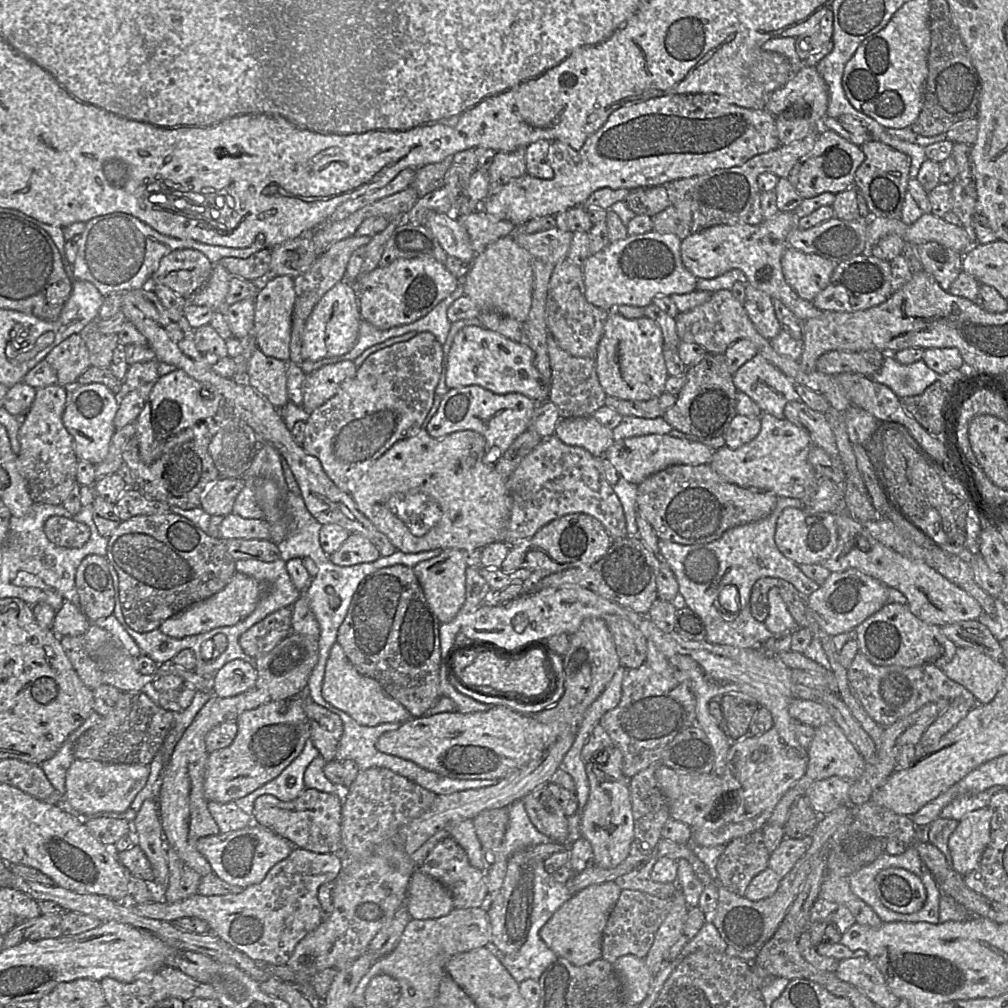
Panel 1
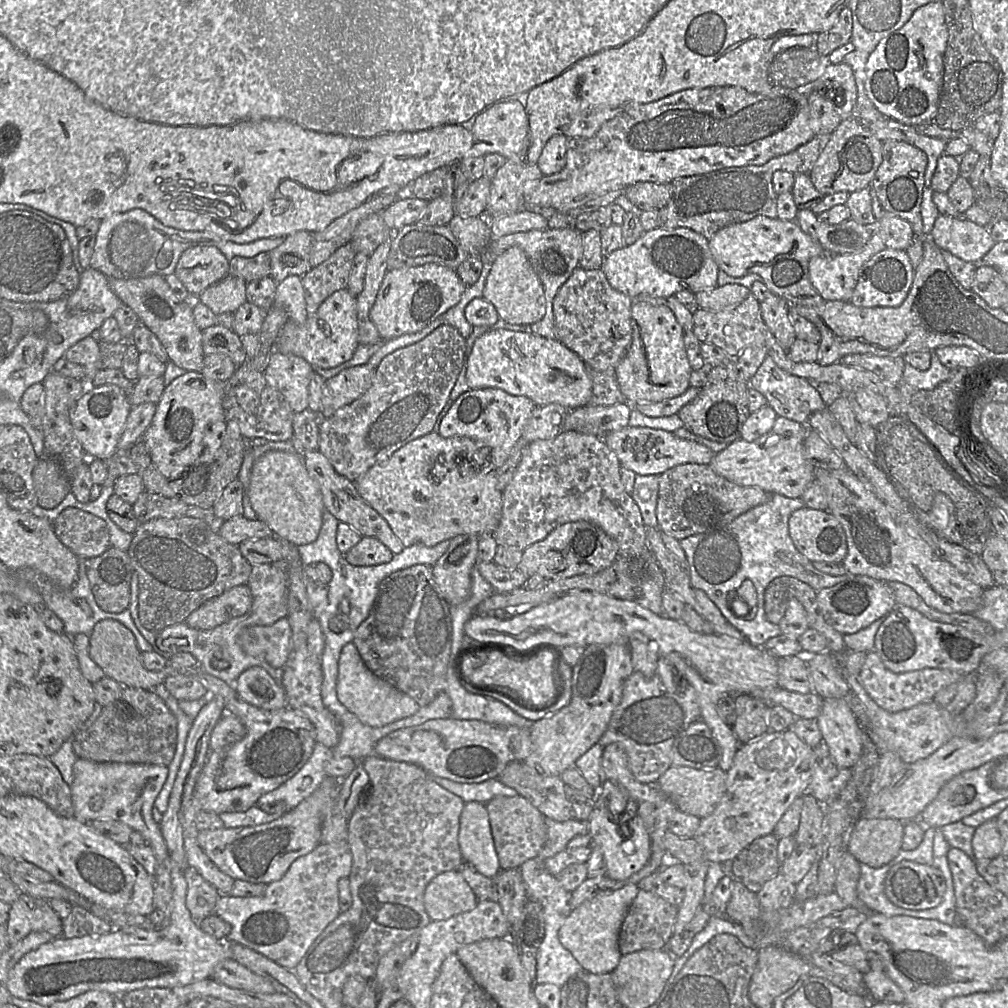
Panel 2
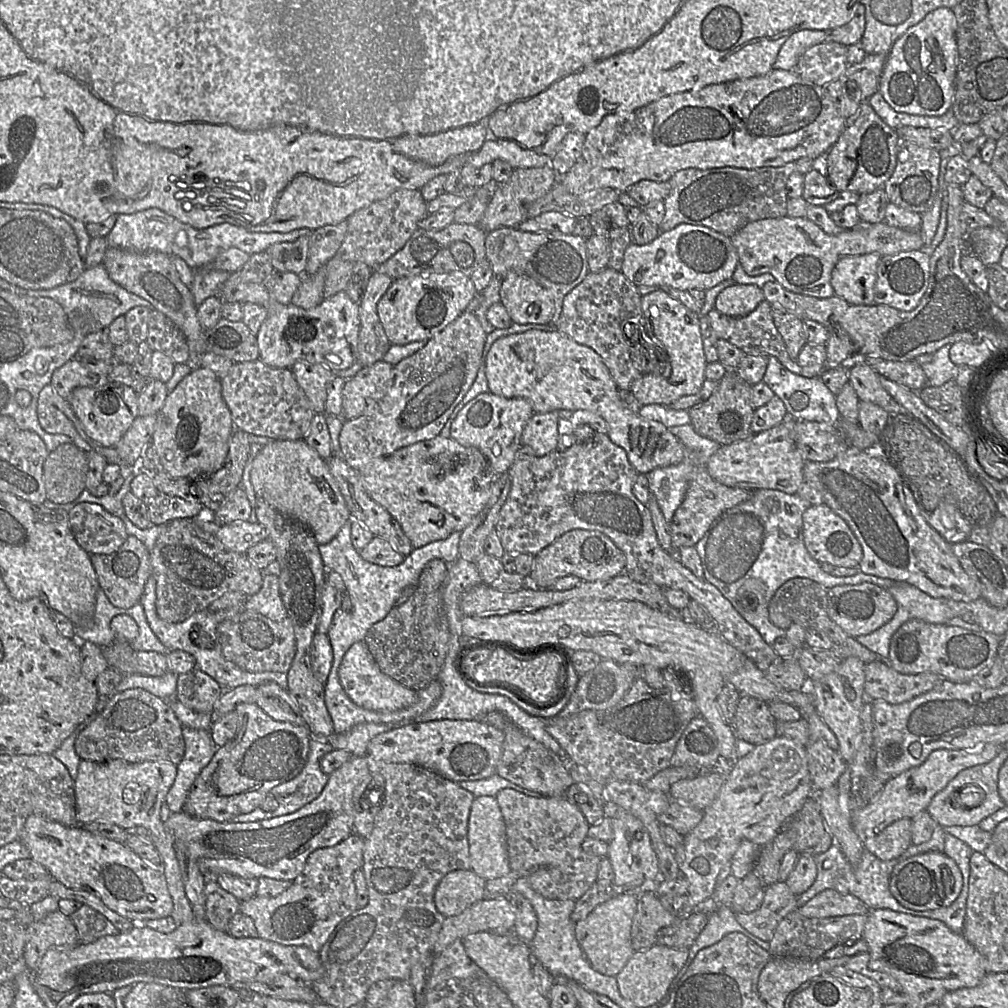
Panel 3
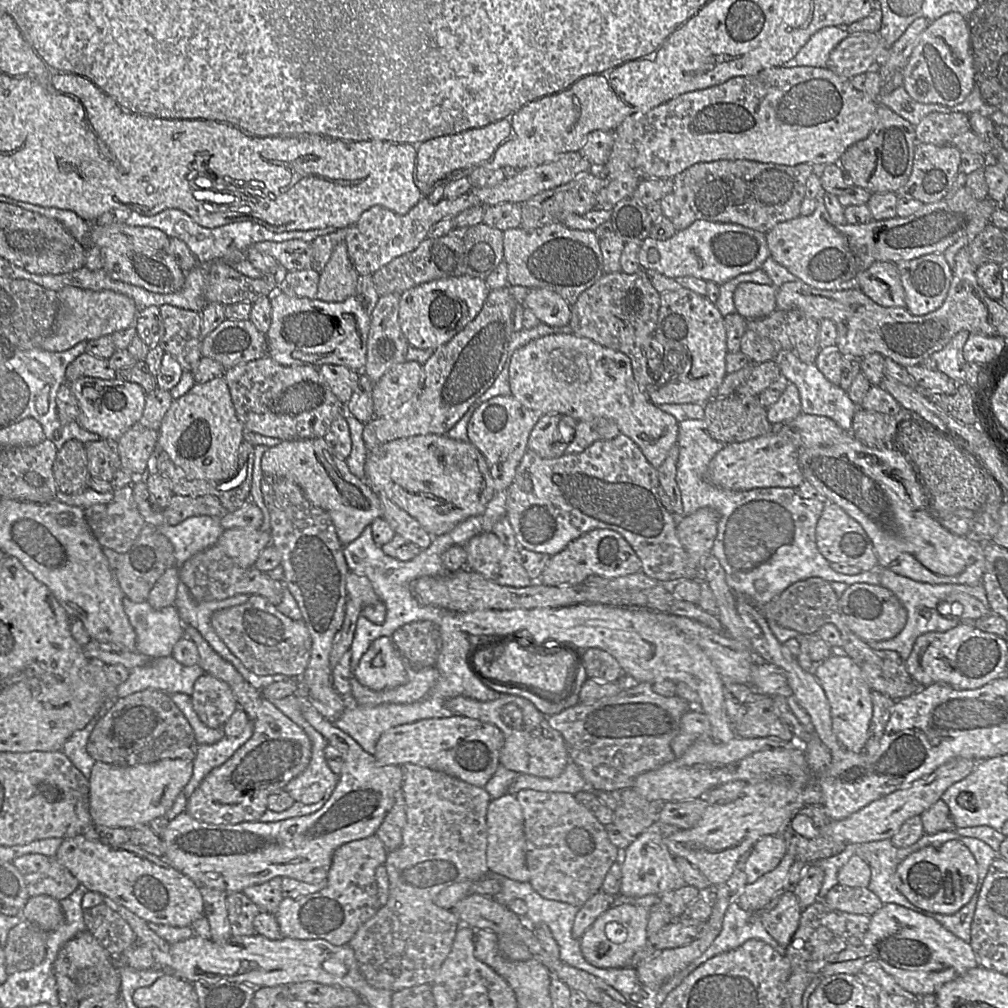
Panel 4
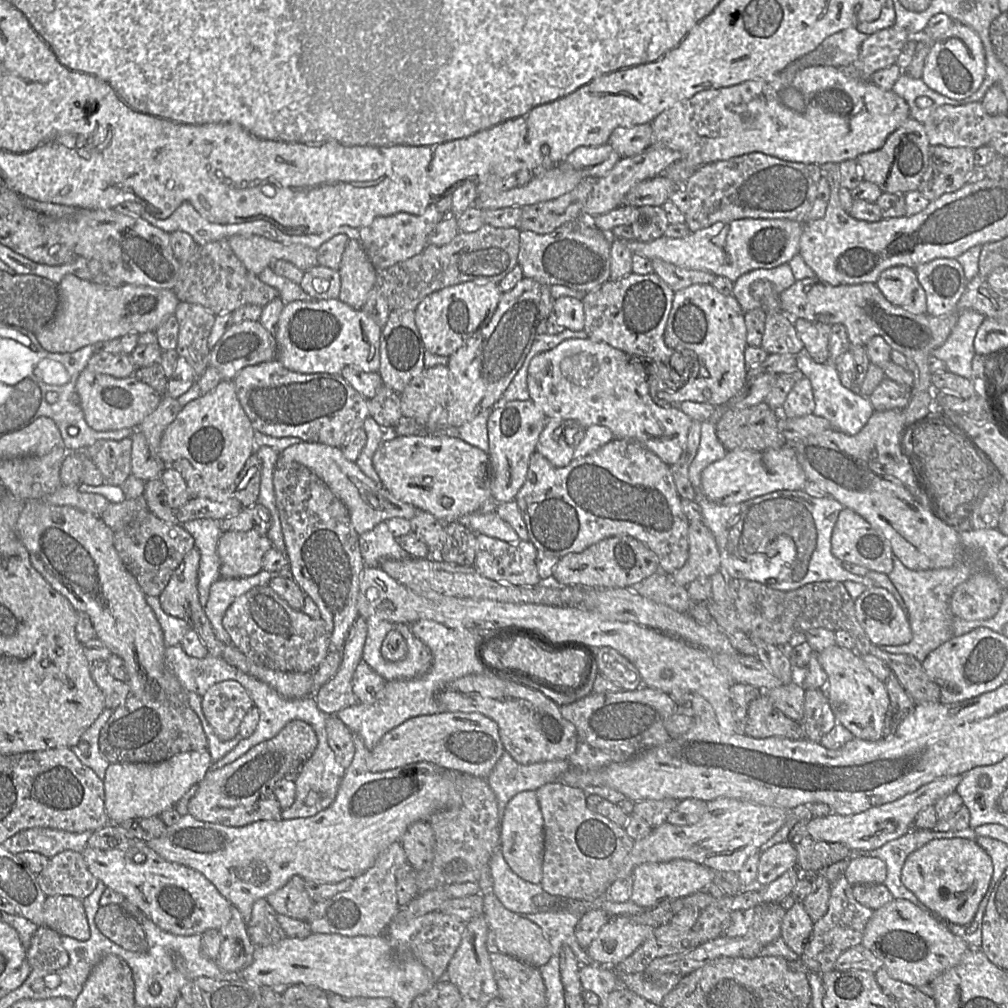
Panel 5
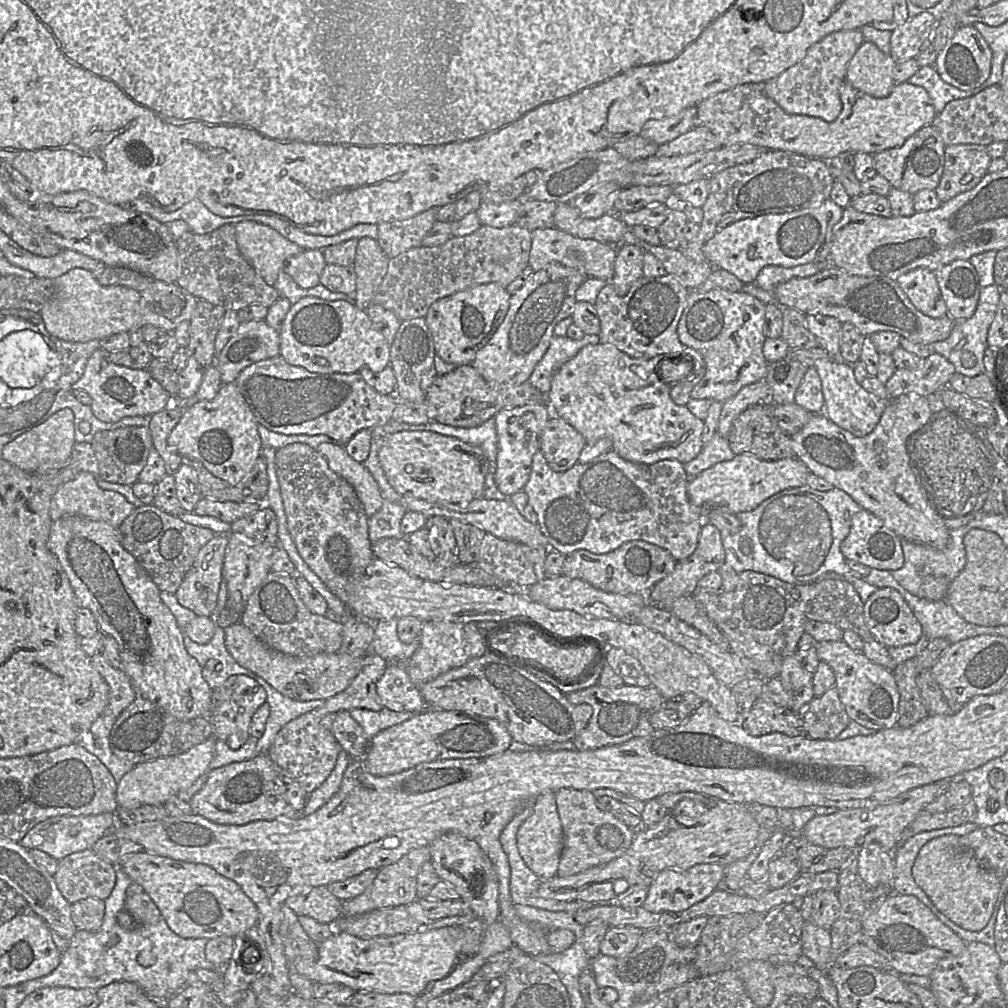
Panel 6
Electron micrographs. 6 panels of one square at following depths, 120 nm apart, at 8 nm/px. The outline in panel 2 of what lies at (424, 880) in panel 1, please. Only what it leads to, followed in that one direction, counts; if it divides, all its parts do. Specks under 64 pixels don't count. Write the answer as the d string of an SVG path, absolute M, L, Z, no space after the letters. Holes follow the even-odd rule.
M458 870L434 877L424 892L425 910L432 921L441 921L470 911L478 903L473 890Z

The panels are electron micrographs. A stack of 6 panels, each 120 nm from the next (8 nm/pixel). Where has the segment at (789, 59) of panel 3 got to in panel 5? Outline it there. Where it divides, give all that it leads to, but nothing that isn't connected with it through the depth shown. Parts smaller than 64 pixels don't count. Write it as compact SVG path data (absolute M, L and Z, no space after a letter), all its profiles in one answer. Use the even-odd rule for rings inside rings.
M856 27L840 30L827 37L815 50L794 60L791 64L802 64L804 67L833 66L836 68L850 65L858 58L860 47L867 37L867 34L859 32Z

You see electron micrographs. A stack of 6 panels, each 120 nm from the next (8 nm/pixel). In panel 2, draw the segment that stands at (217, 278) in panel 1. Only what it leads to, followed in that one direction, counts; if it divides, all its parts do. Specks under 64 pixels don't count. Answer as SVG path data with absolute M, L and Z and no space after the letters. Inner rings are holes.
M228 274L219 282L204 290L200 302L208 306L216 315L225 312L234 313L247 302L247 282L238 276Z

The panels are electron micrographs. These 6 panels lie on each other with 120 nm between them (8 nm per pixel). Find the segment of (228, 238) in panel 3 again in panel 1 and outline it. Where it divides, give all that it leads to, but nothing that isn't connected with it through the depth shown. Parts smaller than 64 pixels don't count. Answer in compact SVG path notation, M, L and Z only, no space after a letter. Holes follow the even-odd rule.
M113 212L94 217L85 223L85 229L79 238L77 255L72 264L73 278L91 282L102 295L107 296L149 286L161 259L174 250L197 250L214 265L225 257L248 258L264 248L264 243L252 244L247 248L230 248L165 236L133 215Z

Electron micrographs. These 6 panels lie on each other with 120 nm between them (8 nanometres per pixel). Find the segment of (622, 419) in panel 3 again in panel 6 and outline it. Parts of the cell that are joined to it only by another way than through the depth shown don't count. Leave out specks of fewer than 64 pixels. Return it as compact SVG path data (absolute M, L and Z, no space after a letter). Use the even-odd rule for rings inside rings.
M590 344L583 347L573 358L567 361L554 374L548 391L549 403L546 405L549 420L555 417L560 417L574 427L586 440L587 444L593 444L601 438L608 438L612 442L612 450L614 450L622 459L638 463L638 464L653 464L661 460L677 460L683 464L695 459L703 450L704 443L702 435L704 431L704 420L696 417L686 406L676 404L670 395L670 388L673 384L670 381L665 383L656 373L658 363L667 355L659 355L650 359L636 359L618 350L611 344Z

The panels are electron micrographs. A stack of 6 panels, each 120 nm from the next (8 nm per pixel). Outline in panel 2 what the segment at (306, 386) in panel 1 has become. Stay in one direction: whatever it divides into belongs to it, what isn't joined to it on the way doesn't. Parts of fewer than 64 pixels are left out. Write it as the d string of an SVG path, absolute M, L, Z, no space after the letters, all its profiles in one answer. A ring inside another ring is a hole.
M366 364L342 370L323 386L321 417L330 417L362 396L371 386L375 368Z

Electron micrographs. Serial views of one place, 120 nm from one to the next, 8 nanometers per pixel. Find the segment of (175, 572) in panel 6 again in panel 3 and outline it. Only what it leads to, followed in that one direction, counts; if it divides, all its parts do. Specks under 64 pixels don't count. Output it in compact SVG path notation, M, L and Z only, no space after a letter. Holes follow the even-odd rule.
M129 536L120 548L111 554L94 554L90 557L99 587L112 605L127 609L139 603L145 584L151 576L149 549L136 538Z

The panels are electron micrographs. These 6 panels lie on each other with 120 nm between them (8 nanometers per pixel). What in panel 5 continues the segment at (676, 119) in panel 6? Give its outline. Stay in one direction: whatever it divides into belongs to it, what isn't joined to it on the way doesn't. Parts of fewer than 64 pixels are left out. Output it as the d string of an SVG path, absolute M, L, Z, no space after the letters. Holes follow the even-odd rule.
M650 123L633 127L617 127L611 133L608 143L622 157L631 157L642 153L653 143Z

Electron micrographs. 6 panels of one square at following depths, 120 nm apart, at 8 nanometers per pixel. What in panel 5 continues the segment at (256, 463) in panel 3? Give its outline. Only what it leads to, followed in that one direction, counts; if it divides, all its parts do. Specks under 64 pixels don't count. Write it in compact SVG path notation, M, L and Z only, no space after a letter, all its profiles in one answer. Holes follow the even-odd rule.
M300 442L280 452L285 460L298 462L314 472L347 507L351 523L360 535L392 518L410 520L417 512L414 506L394 497L382 485L367 477L355 462L349 461L340 448L316 442Z

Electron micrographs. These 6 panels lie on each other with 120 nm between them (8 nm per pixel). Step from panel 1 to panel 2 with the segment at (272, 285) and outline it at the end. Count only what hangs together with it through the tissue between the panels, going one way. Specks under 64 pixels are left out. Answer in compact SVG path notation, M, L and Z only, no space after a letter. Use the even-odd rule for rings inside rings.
M288 276L277 284L273 308L284 309L289 320L295 323L303 324L306 321L307 310L302 277Z

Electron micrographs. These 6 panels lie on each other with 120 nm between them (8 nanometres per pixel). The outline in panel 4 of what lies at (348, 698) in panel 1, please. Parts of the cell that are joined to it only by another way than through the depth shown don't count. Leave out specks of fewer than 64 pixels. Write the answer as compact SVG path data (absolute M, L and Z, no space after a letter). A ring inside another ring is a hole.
M391 637L371 643L353 669L353 678L372 691L390 690L407 682L406 664Z

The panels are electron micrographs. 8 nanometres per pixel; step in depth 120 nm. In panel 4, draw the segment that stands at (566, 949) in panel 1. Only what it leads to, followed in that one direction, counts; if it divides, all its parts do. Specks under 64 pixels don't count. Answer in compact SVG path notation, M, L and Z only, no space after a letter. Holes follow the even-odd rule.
M622 904L603 912L579 940L581 952L588 963L598 968L624 968L648 940L649 909L640 905Z

